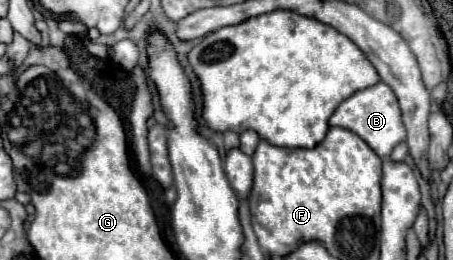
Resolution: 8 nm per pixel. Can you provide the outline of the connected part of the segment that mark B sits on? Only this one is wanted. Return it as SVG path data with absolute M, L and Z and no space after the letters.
M381 81L345 99L331 115L329 125L343 127L343 129L357 133L381 159L389 157L395 145L405 141L405 127L401 127L401 109L397 107L397 97L393 95L391 87L385 87L385 83Z

